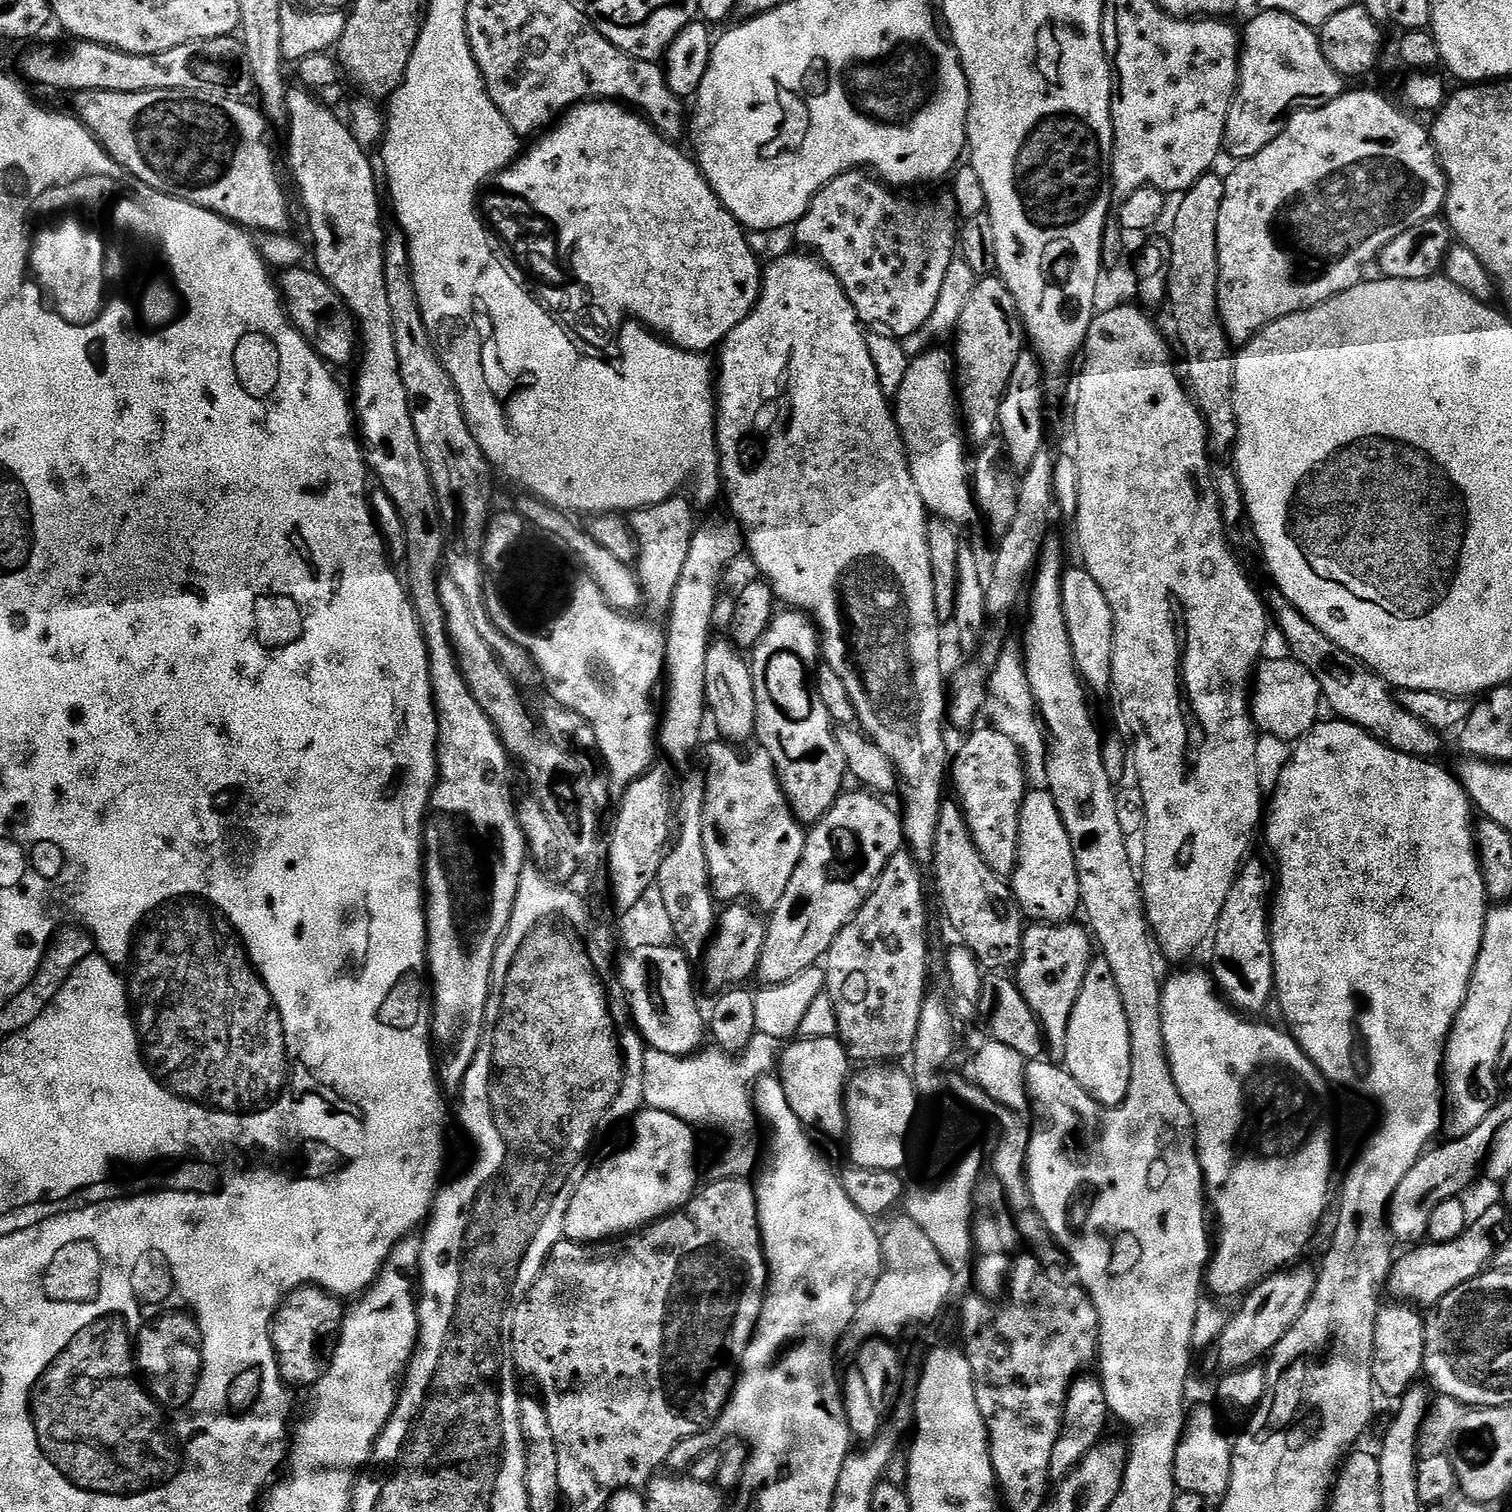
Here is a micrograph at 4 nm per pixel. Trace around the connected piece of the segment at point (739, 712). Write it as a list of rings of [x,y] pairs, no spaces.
[[[727,638],[713,639],[706,654],[706,698],[704,703],[710,720],[716,723],[721,737],[729,742],[752,740],[756,734],[756,703],[752,665],[740,656],[735,644]]]

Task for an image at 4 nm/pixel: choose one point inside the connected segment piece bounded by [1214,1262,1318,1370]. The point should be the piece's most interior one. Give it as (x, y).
(1267, 1313)

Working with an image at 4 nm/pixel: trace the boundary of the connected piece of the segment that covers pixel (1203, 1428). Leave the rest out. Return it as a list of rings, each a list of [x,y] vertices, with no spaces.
[[[1200,1404],[1187,1413],[1184,1433],[1178,1442],[1178,1454],[1174,1458],[1174,1478],[1180,1492],[1198,1494],[1209,1502],[1219,1501],[1228,1493],[1232,1477],[1233,1441],[1220,1429],[1221,1413],[1215,1407]]]

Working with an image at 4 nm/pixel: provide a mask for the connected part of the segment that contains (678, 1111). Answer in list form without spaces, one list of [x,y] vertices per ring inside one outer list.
[[[757,1032],[750,1045],[736,1057],[712,1046],[691,1056],[645,1051],[643,1103],[660,1112],[674,1114],[699,1131],[719,1135],[720,1162],[712,1168],[711,1181],[744,1178],[755,1171],[758,1156],[756,1160],[752,1144],[757,1121],[751,1107],[751,1086],[758,1077],[769,1075],[777,1067],[781,1051],[781,1041],[761,1032]]]

